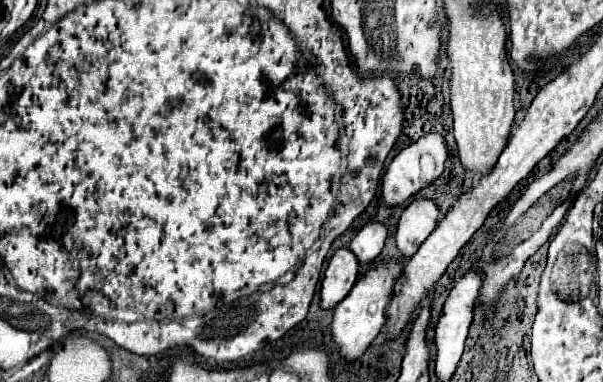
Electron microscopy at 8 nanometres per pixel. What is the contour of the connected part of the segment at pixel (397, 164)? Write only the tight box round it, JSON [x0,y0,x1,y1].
[382,133,448,207]

